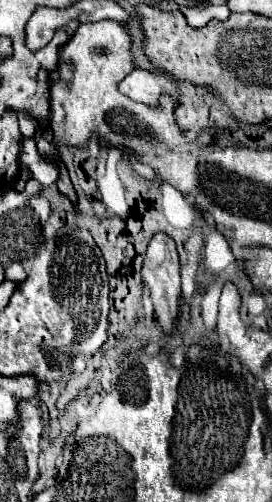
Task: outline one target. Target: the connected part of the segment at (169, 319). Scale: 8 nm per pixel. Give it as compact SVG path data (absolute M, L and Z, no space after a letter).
M155 233L149 247L147 257L141 269L143 281L151 289L151 299L155 307L155 319L159 321L161 329L165 333L175 331L175 317L179 313L179 295L181 295L181 277L179 277L179 257L177 257L177 245L167 233Z

